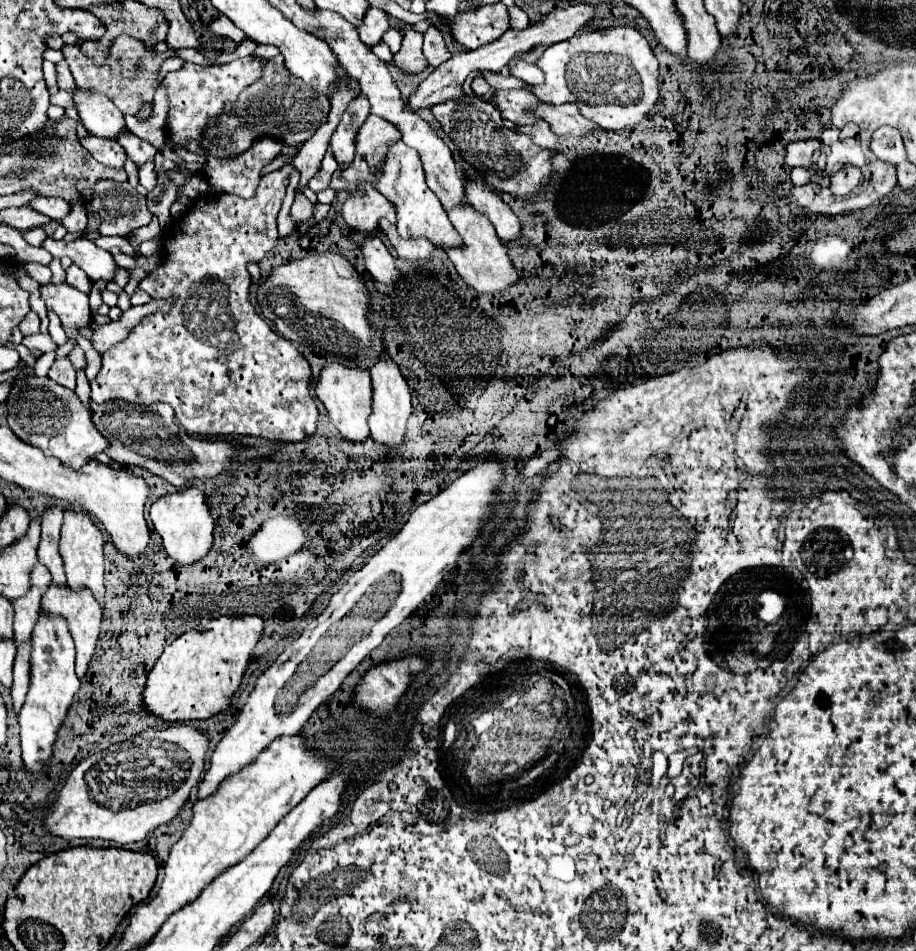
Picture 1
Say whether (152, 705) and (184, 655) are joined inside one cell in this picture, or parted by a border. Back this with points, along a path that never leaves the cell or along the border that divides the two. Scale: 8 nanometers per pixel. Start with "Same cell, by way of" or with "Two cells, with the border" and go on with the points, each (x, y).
Same cell, by way of (168, 681)

